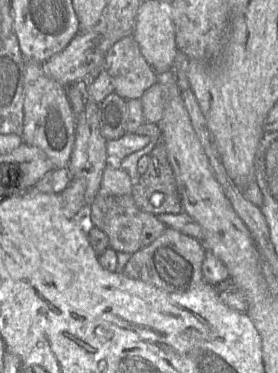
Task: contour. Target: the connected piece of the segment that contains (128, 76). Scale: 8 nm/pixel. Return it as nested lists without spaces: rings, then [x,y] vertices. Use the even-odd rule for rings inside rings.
[[[132,33],[107,51],[104,69],[111,77],[113,92],[125,100],[140,99],[148,88],[158,82],[158,75],[142,55]]]

